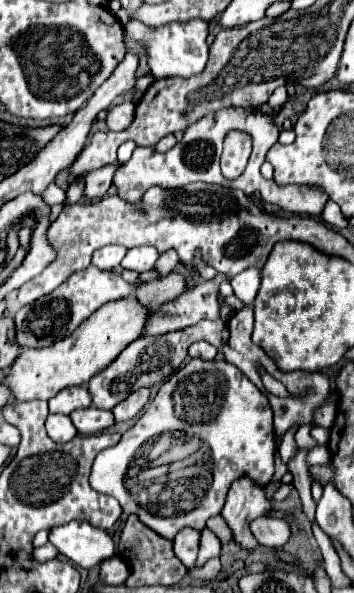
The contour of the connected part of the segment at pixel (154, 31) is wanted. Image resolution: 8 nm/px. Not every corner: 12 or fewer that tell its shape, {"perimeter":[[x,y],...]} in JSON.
{"perimeter":[[209,22],[147,26],[125,38],[149,54],[155,78],[189,78],[209,56]]}

